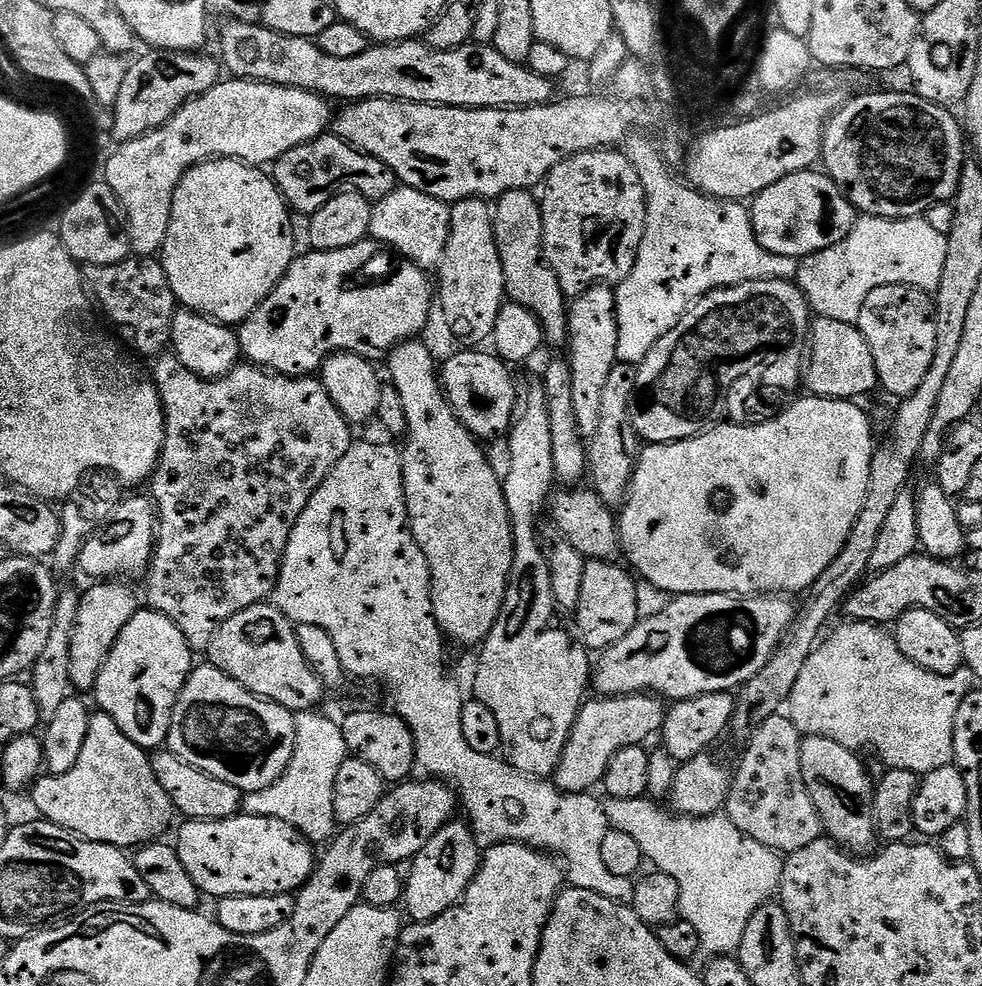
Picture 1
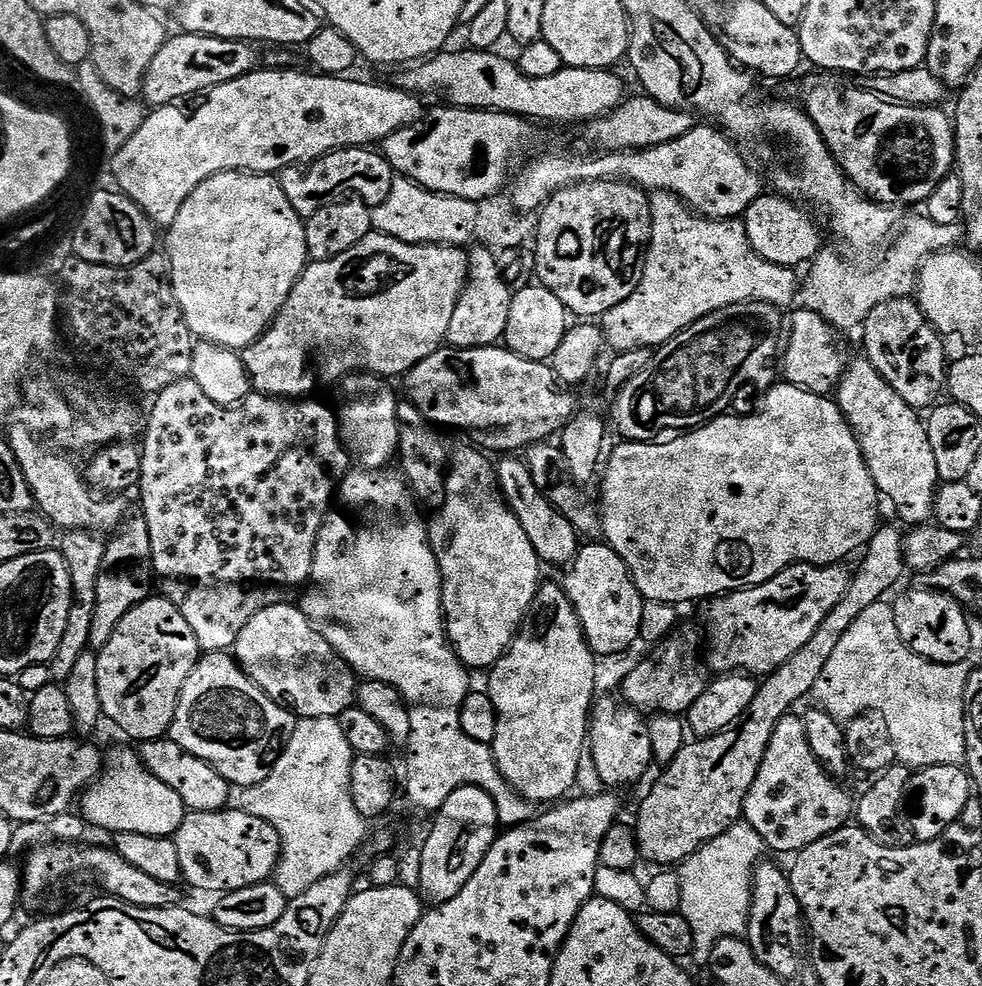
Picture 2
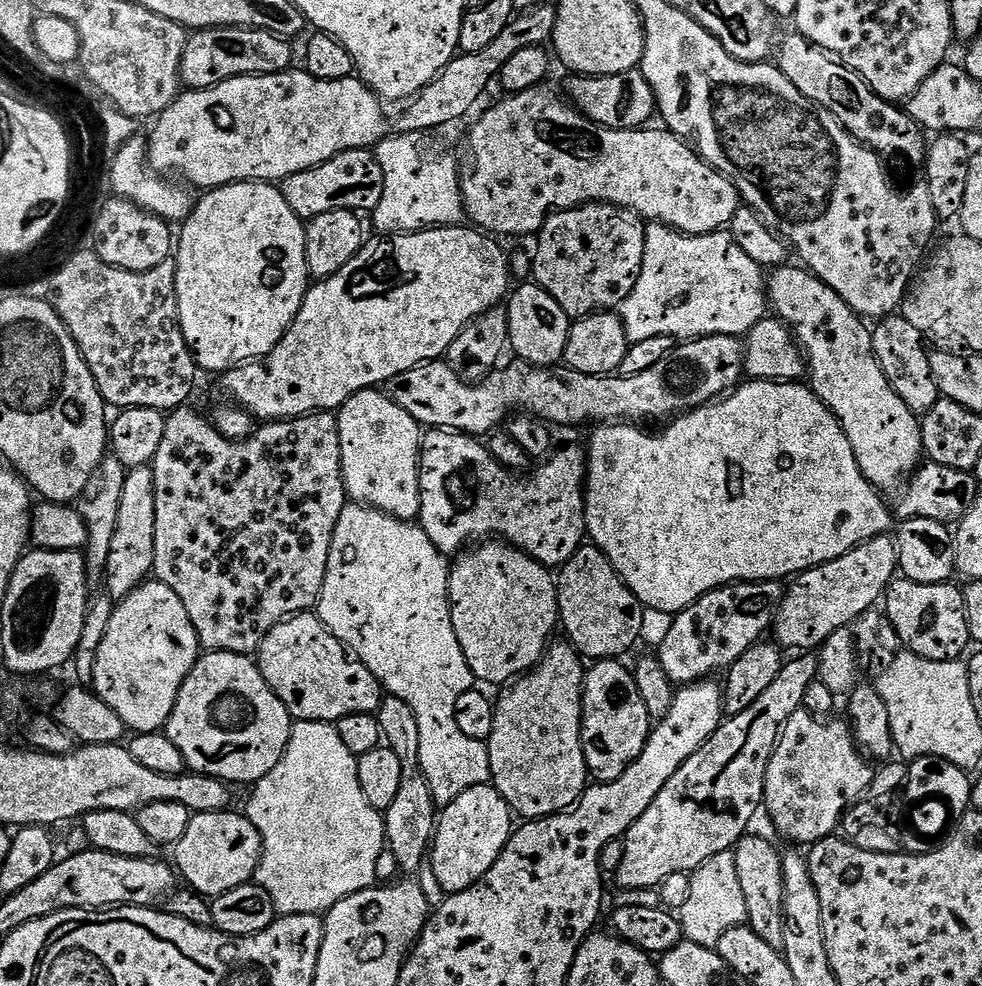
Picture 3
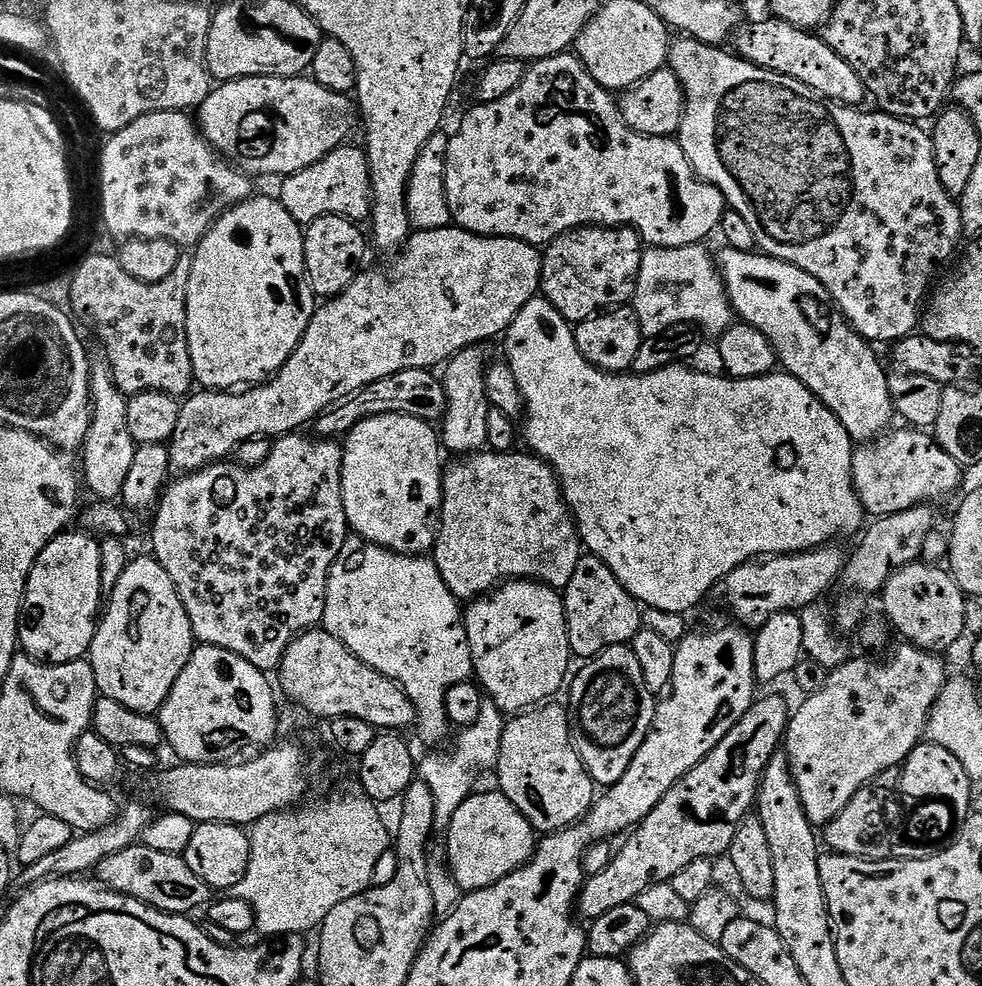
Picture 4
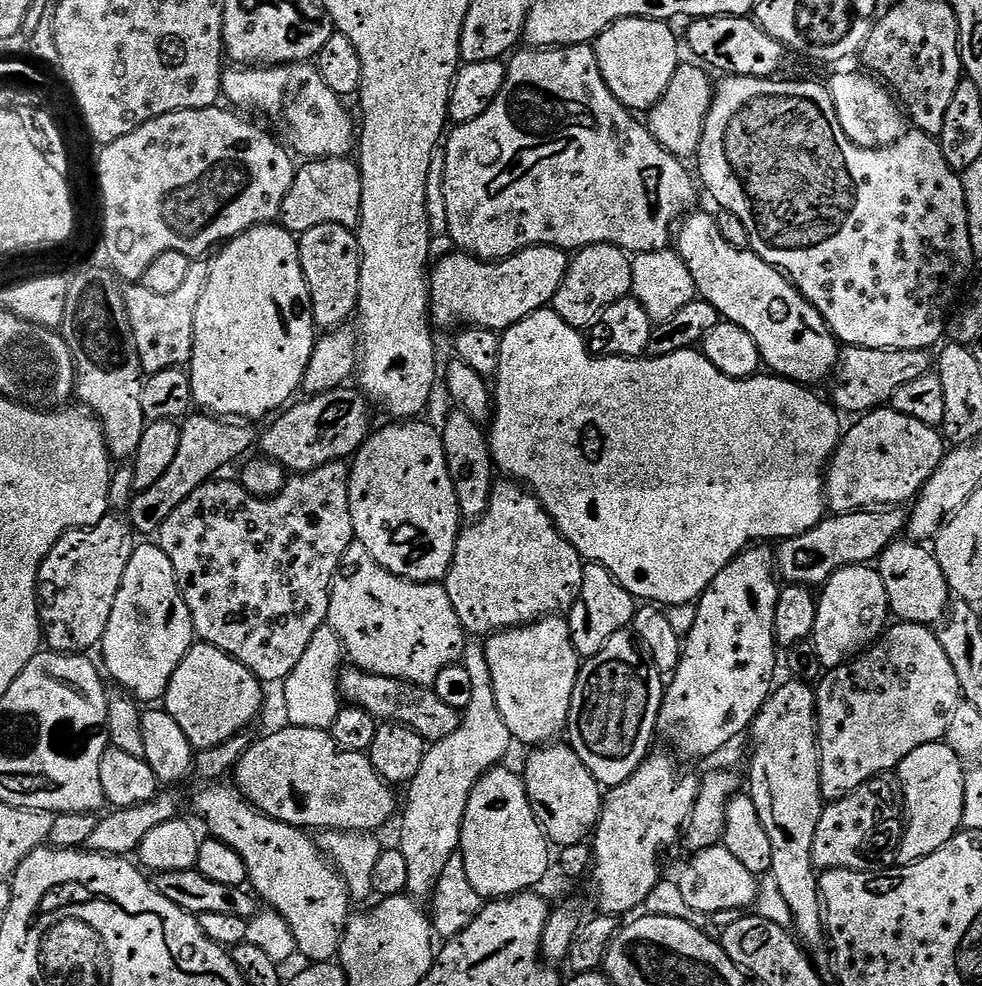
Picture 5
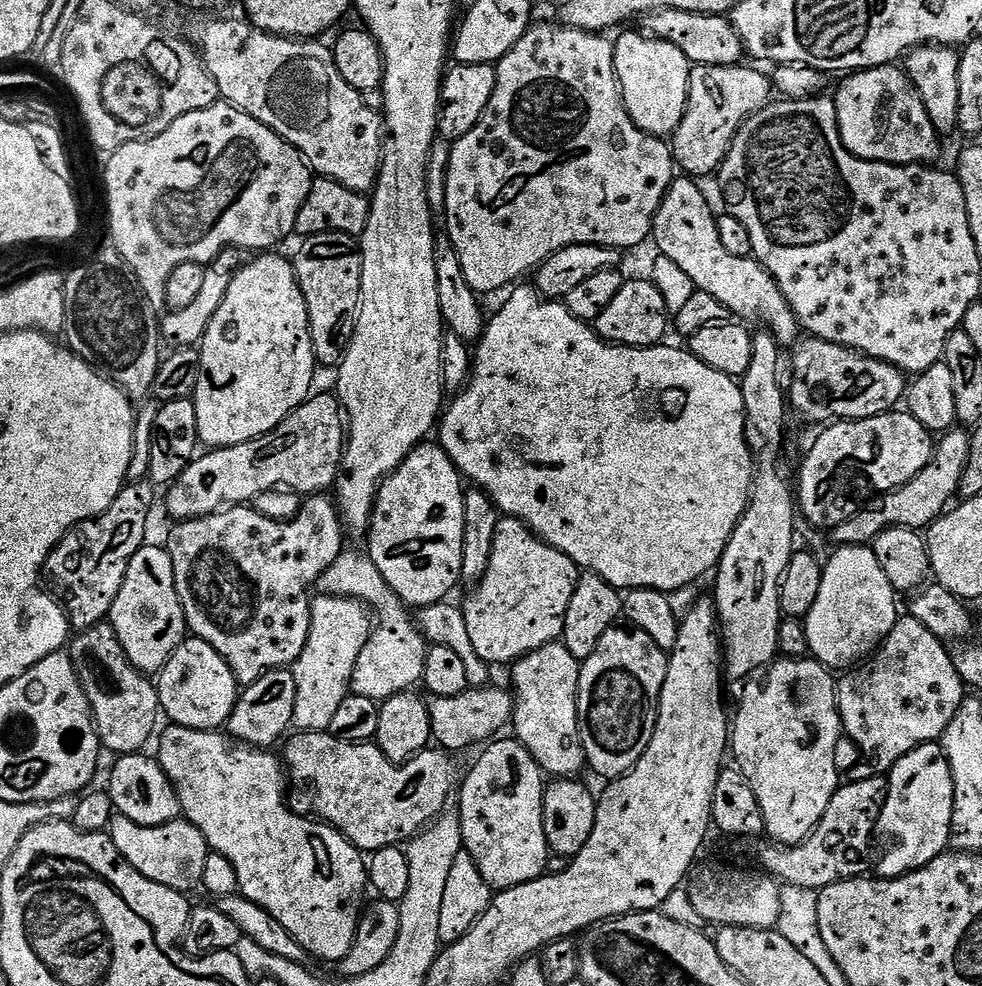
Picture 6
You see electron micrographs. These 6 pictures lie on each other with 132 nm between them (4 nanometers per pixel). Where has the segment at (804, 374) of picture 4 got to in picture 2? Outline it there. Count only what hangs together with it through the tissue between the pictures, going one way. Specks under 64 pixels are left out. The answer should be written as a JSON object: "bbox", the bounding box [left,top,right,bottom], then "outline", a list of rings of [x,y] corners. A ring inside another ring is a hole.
{"bbox":[834,358,941,526],"outline":[[[866,358],[853,364],[851,361],[845,367],[834,399],[852,427],[877,492],[896,507],[897,514],[908,526],[928,524],[934,516],[932,503],[936,501],[936,489],[941,478],[938,462],[934,462],[934,450],[930,447],[928,426],[921,413],[902,402],[894,386],[890,386],[890,382],[886,382],[886,378],[882,378]]]}

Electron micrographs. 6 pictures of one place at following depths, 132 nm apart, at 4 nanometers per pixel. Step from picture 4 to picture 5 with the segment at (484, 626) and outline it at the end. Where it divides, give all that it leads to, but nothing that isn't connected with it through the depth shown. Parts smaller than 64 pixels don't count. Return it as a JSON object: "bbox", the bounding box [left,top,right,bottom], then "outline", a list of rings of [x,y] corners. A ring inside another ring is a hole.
{"bbox":[483,614,582,746],"outline":[[[553,614],[521,628],[493,632],[483,649],[490,666],[494,702],[498,702],[498,714],[502,714],[502,722],[506,722],[513,741],[532,744],[528,746],[555,741],[559,737],[556,735],[567,729],[570,702],[582,663],[567,619]]]}

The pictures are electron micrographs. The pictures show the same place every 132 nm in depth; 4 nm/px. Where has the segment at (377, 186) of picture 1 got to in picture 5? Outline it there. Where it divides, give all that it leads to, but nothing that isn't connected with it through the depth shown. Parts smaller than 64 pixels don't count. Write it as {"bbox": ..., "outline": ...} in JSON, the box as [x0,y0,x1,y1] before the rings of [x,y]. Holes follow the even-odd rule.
{"bbox":[279,156,362,234],"outline":[[[343,156],[312,158],[301,163],[296,177],[282,202],[279,223],[293,234],[314,230],[314,226],[337,224],[355,229],[362,210],[362,174],[355,159]]]}

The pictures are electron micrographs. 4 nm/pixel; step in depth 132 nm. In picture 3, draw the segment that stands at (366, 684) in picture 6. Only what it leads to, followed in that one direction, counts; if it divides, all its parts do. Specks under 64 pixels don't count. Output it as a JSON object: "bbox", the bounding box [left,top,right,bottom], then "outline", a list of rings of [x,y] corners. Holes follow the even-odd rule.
{"bbox":[318,502,493,810],"outline":[[[348,502],[345,503],[342,514],[338,514],[338,526],[334,526],[332,531],[330,558],[326,566],[326,578],[318,601],[319,618],[332,631],[334,638],[338,638],[343,642],[349,653],[364,664],[366,670],[370,670],[370,674],[374,674],[374,678],[380,683],[381,689],[387,695],[402,698],[402,702],[406,702],[406,706],[410,706],[410,710],[414,710],[414,718],[418,718],[418,734],[420,735],[420,741],[418,742],[420,765],[424,771],[426,782],[430,786],[430,794],[434,798],[437,809],[440,810],[443,810],[450,802],[454,802],[454,798],[458,798],[458,794],[462,794],[479,784],[489,783],[493,779],[491,777],[492,760],[488,757],[489,745],[483,740],[466,738],[466,734],[462,734],[462,730],[458,730],[458,722],[454,719],[454,706],[458,706],[458,698],[462,698],[462,694],[473,691],[474,677],[470,666],[466,662],[466,654],[462,654],[462,646],[458,646],[458,634],[454,634],[452,604],[448,601],[449,571],[449,561],[436,549],[434,542],[430,542],[430,538],[426,538],[426,534],[420,529],[419,523],[410,520],[399,520],[385,512],[378,511],[377,508],[367,508],[364,504]]]}

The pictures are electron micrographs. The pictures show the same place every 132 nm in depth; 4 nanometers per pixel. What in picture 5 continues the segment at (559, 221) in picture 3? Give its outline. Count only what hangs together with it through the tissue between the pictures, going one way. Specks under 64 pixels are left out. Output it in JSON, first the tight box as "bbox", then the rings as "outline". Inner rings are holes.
{"bbox":[551,244,632,330],"outline":[[[592,244],[588,248],[581,248],[579,251],[575,253],[571,257],[568,273],[566,274],[566,278],[562,282],[562,286],[558,290],[558,294],[552,299],[551,307],[560,315],[561,318],[564,319],[567,324],[571,326],[571,328],[575,328],[577,330],[584,330],[591,325],[592,321],[596,319],[597,316],[600,315],[600,312],[603,308],[608,308],[614,302],[618,302],[619,300],[625,299],[631,293],[632,290],[632,260],[630,259],[629,253],[625,252],[623,248],[619,248],[618,246],[614,246],[613,244]]]}

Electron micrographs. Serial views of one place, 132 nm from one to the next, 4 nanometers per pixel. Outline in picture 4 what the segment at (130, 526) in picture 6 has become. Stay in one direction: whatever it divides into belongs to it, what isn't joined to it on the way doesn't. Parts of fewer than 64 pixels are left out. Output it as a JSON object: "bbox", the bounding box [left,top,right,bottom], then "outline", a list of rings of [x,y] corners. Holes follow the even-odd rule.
{"bbox":[19,530,102,664],"outline":[[[65,530],[55,536],[38,554],[38,562],[34,562],[34,570],[30,570],[30,578],[24,587],[24,605],[20,608],[19,647],[23,655],[41,664],[65,664],[75,660],[83,660],[91,653],[97,623],[102,615],[102,574],[100,563],[100,540],[83,531]]]}

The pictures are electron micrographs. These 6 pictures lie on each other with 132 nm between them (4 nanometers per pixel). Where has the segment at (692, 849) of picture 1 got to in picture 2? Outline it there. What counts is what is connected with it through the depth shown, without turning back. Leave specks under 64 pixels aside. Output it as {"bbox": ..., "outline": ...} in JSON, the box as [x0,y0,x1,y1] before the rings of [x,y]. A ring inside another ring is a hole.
{"bbox":[679,822,766,965],"outline":[[[746,822],[730,826],[726,834],[703,844],[699,852],[679,865],[680,915],[690,922],[694,934],[694,960],[707,965],[714,946],[722,938],[747,937],[748,911],[752,905],[752,874],[766,849],[764,839]]]}

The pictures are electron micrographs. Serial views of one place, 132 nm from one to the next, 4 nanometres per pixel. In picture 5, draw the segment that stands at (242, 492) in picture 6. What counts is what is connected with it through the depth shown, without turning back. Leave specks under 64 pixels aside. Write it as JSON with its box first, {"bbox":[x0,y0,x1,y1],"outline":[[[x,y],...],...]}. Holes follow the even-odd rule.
{"bbox":[262,394,370,474],"outline":[[[312,394],[304,398],[308,400],[301,404],[293,403],[287,411],[277,415],[271,421],[273,424],[269,426],[268,433],[262,436],[263,455],[269,460],[276,460],[292,474],[312,472],[324,464],[344,462],[355,457],[360,445],[370,435],[368,412],[360,404],[332,412],[332,398],[328,394]]]}

